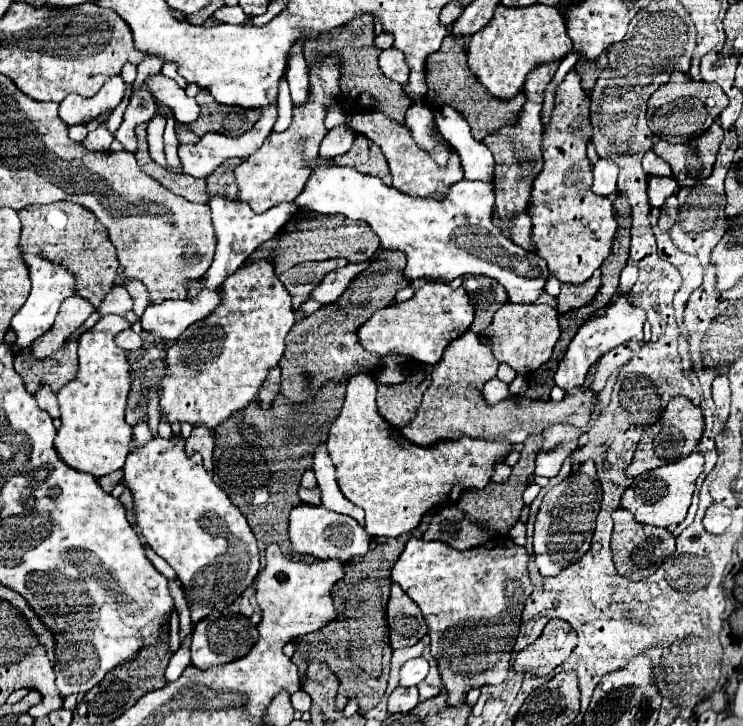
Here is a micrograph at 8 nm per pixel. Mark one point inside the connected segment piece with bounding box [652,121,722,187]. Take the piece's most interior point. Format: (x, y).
(692, 161)

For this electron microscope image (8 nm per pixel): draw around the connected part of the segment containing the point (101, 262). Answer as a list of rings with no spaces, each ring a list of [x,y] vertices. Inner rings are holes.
[[[58,201],[50,205],[28,205],[18,211],[22,221],[20,247],[26,253],[42,253],[42,257],[54,261],[56,265],[66,265],[76,279],[76,295],[90,301],[98,307],[104,295],[114,285],[114,277],[118,273],[116,249],[106,233],[106,227],[90,213],[86,207],[70,201]]]

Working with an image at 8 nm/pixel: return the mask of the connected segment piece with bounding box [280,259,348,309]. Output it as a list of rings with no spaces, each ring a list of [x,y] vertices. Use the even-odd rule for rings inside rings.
[[[328,259],[328,261],[310,261],[302,265],[290,267],[286,273],[280,275],[280,281],[292,295],[292,307],[296,309],[304,301],[308,301],[310,291],[334,269],[348,265],[346,259]]]

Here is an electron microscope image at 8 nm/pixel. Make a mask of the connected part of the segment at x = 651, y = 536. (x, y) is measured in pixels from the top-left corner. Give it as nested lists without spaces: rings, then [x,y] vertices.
[[[616,509],[612,513],[614,519],[614,533],[612,533],[612,557],[616,565],[616,573],[630,579],[630,581],[640,581],[650,577],[660,563],[674,551],[674,535],[668,533],[666,529],[660,527],[650,527],[634,521],[634,517],[626,509]]]

